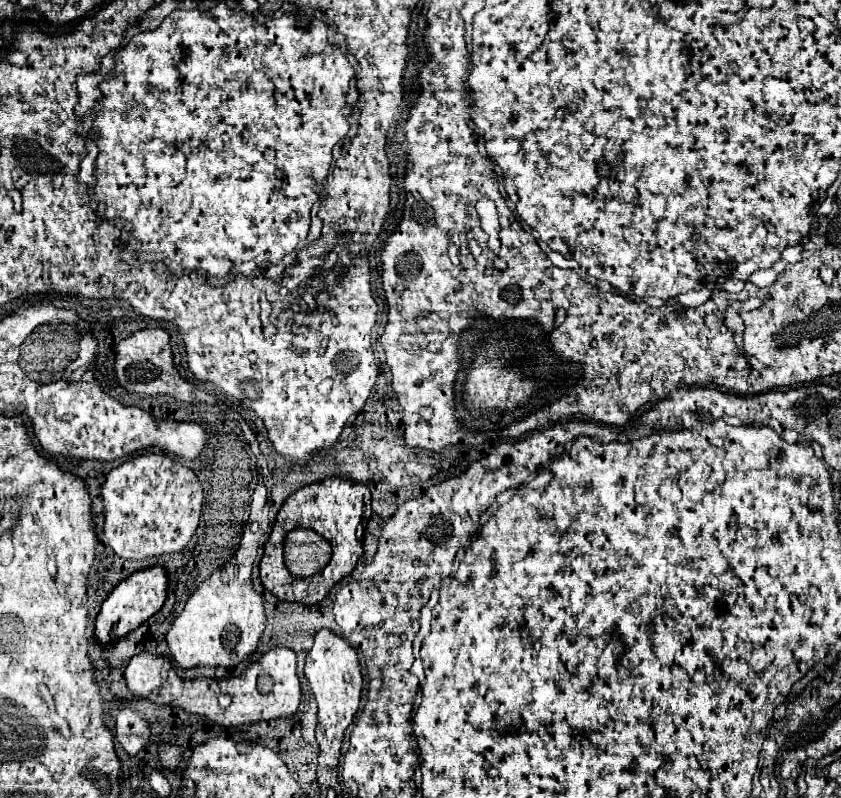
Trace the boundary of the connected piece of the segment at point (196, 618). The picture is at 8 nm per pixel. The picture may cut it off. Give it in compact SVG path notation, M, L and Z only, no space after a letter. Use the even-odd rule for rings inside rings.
M250 534L240 542L234 558L222 568L210 574L188 598L184 610L174 620L166 642L170 656L178 668L188 670L194 666L224 666L232 668L250 658L264 632L264 600L252 586L252 564L256 560L254 546L250 546Z

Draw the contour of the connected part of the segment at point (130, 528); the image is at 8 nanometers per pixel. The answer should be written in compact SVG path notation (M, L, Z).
M142 454L110 470L102 486L106 544L124 560L180 552L195 534L202 512L202 484L192 468L166 454Z

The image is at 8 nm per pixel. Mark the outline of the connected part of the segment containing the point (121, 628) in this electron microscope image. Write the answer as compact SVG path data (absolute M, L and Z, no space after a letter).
M150 566L150 568L134 572L130 578L120 582L114 588L114 592L104 600L100 614L96 618L98 640L102 644L110 644L110 642L126 636L140 624L144 624L150 616L154 616L162 608L162 604L166 602L166 596L168 596L166 592L168 592L168 574L166 574L164 566Z

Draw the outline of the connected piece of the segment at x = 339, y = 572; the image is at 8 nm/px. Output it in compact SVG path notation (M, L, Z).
M342 476L324 478L320 482L314 482L314 484L308 484L304 488L296 490L292 496L288 496L288 500L282 504L282 508L276 516L276 518L288 518L288 532L298 526L314 528L318 534L322 534L332 544L332 560L320 574L314 574L310 578L292 578L290 576L288 600L302 602L302 604L316 604L316 602L324 600L324 596L330 592L330 588L338 580L342 580L346 574L350 574L354 570L356 564L352 564L352 556L356 556L356 560L362 556L360 528L366 526L366 522L370 520L370 514L372 514L370 512L370 490L366 488L366 484L358 484L358 482L354 482L350 478L342 478Z

